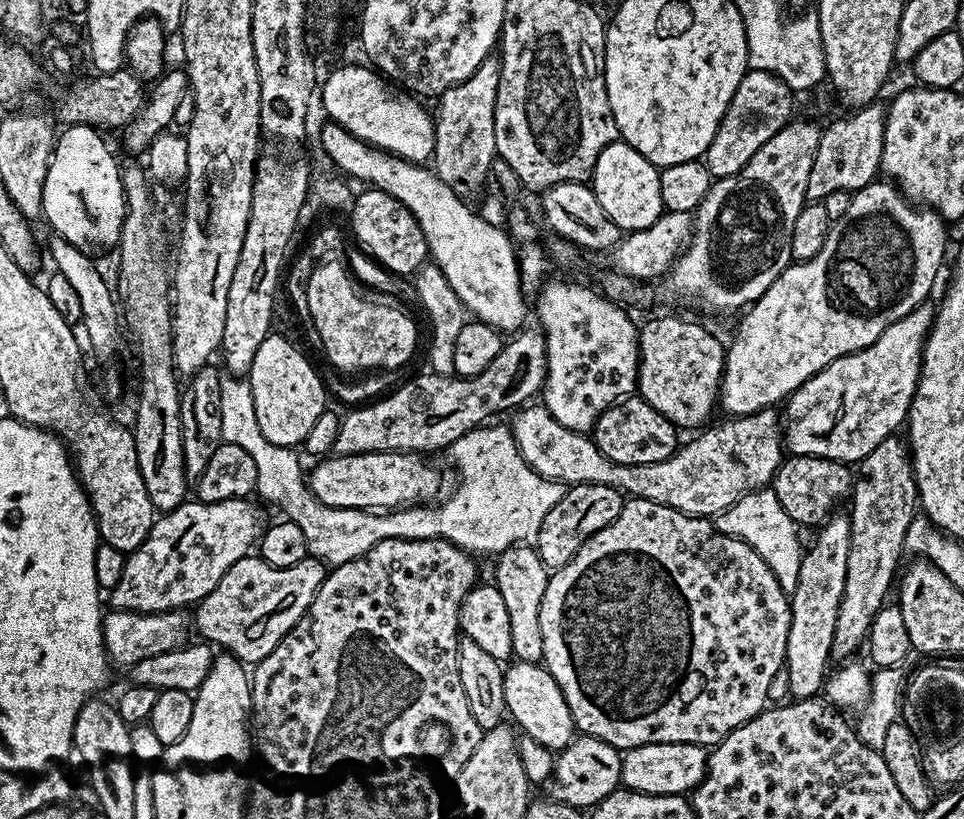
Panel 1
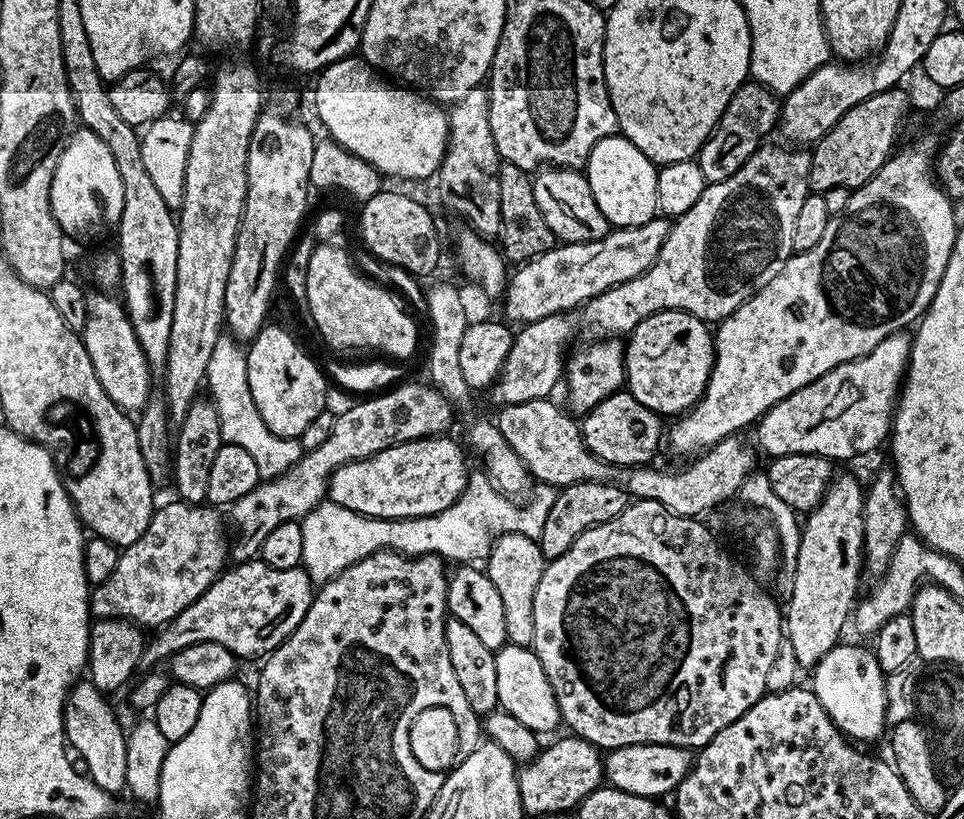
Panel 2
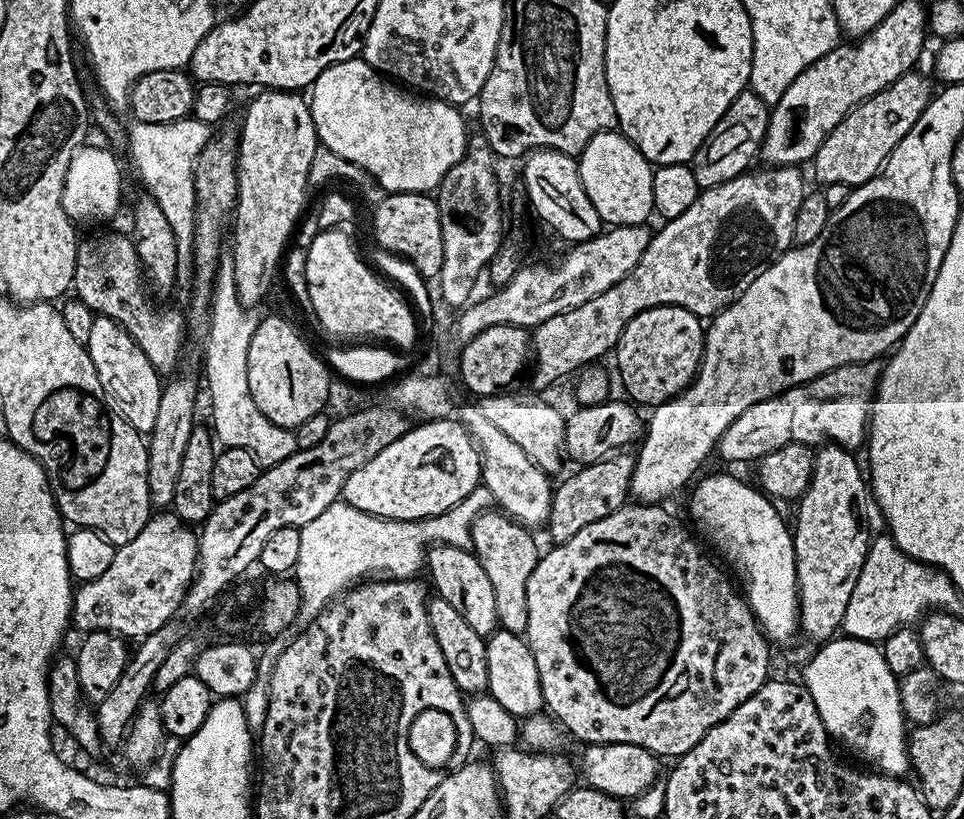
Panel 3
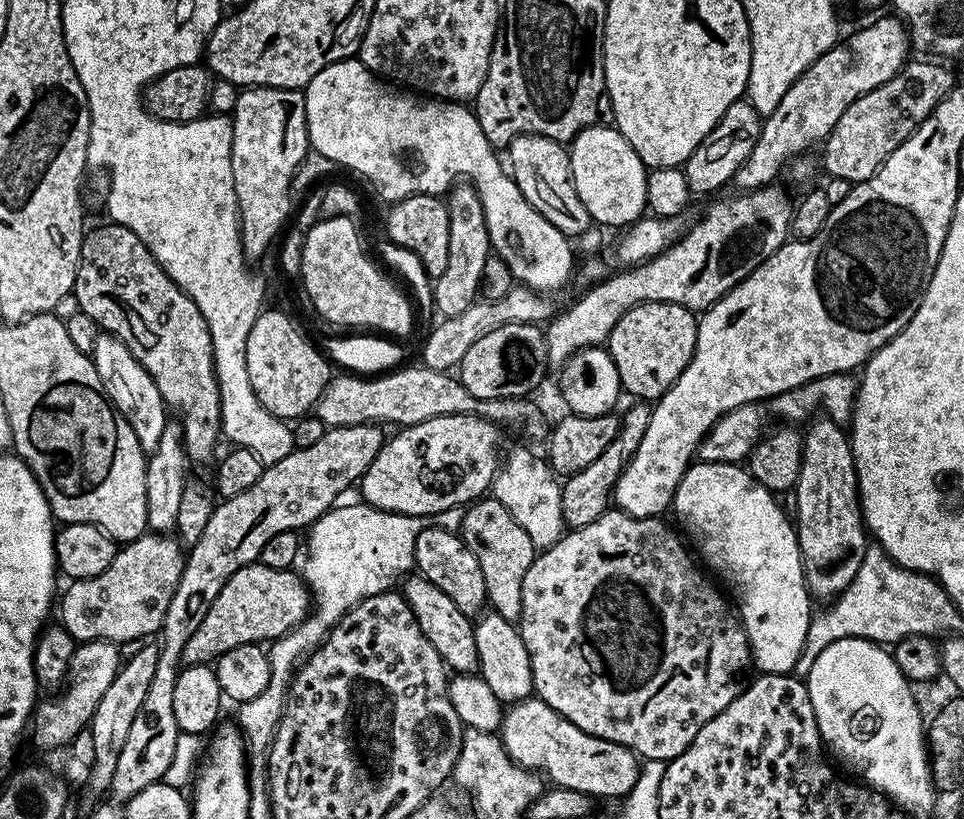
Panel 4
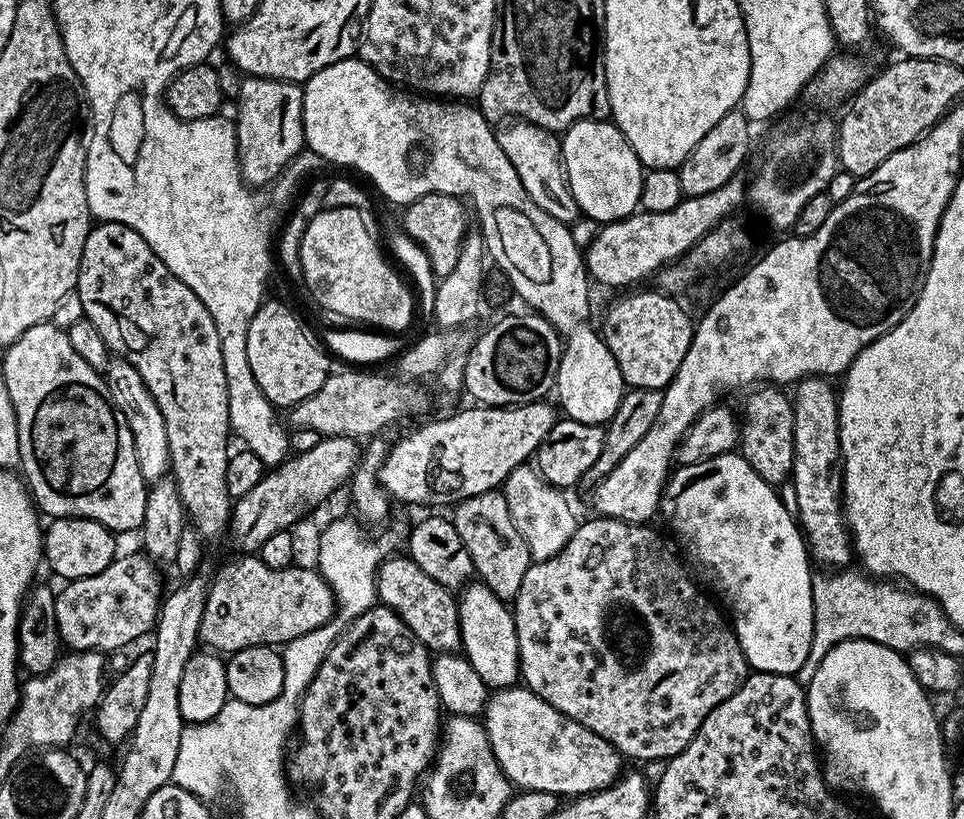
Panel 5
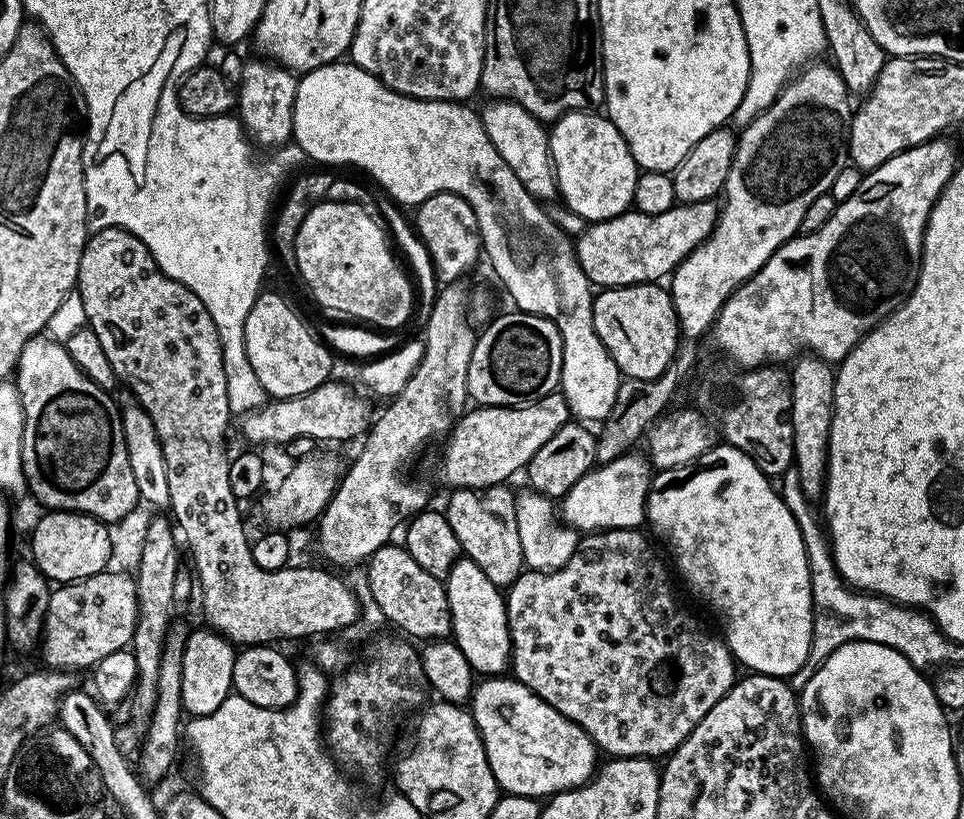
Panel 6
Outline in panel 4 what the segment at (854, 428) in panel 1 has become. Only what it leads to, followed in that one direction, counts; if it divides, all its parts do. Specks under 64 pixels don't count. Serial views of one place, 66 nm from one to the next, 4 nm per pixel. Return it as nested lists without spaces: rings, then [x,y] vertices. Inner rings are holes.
[[[839,372],[838,374],[830,374],[823,376],[817,380],[812,380],[809,384],[798,386],[789,392],[783,392],[777,396],[772,397],[771,400],[764,402],[757,402],[755,404],[743,404],[734,410],[730,410],[724,415],[715,426],[708,431],[704,436],[704,441],[700,443],[698,449],[698,456],[705,464],[740,464],[747,461],[749,453],[756,447],[756,443],[765,435],[766,427],[764,423],[768,420],[768,412],[772,416],[777,416],[777,421],[780,422],[796,422],[792,420],[801,420],[807,422],[821,412],[825,416],[829,416],[834,423],[841,426],[847,425],[852,419],[852,405],[856,402],[856,389],[858,387],[858,380],[855,375],[847,372]]]

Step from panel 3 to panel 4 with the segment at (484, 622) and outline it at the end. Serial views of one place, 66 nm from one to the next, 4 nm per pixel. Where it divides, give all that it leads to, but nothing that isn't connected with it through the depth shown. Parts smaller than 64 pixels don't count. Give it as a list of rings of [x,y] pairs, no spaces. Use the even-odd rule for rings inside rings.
[[[425,526],[416,543],[416,568],[419,575],[434,582],[442,594],[448,595],[462,614],[476,618],[485,611],[488,604],[486,578],[482,578],[482,566],[478,566],[478,558],[474,558],[463,536],[445,528]]]

